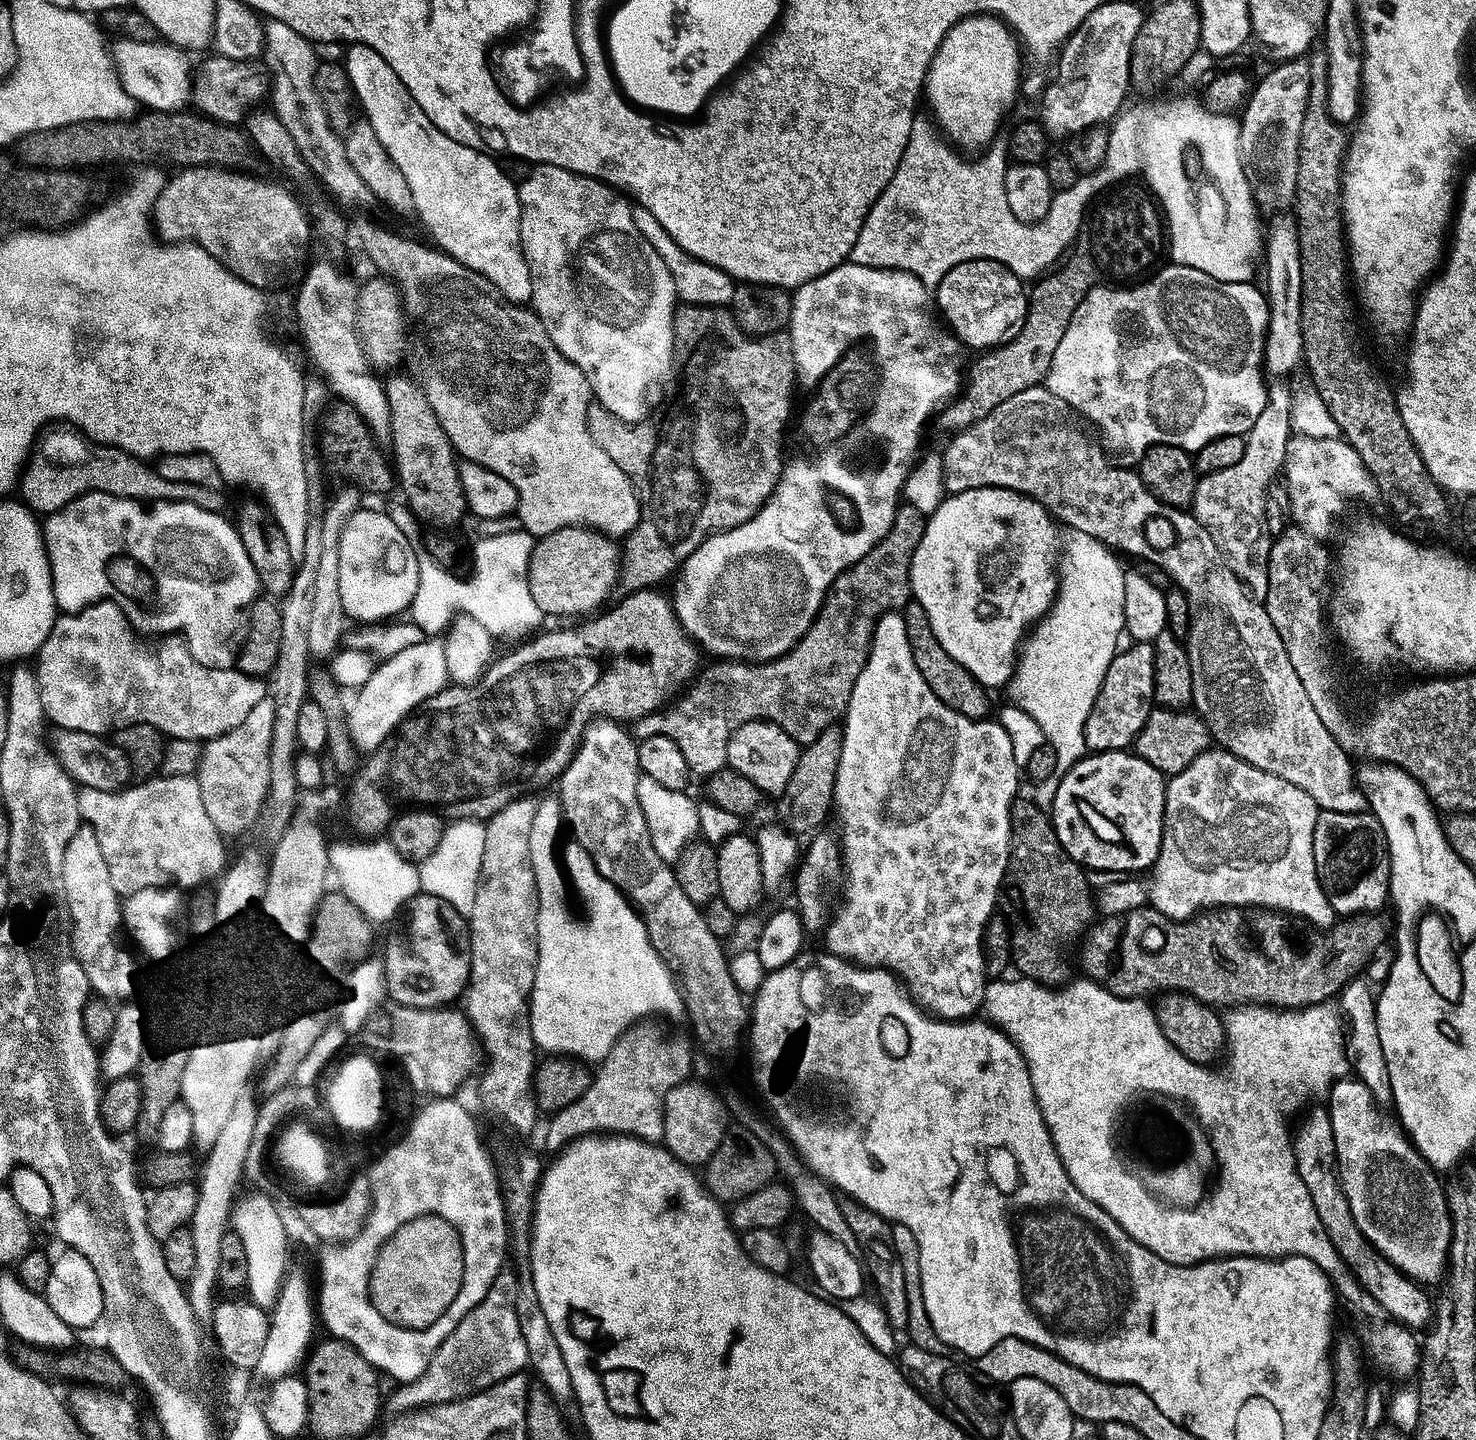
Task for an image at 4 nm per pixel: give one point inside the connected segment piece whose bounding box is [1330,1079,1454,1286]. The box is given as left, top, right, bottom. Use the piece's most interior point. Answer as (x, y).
(1389, 1183)

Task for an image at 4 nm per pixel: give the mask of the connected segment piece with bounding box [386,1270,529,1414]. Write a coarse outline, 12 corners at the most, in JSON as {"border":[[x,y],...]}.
{"border":[[501,1272],[386,1408],[411,1414],[484,1392],[529,1367]]}

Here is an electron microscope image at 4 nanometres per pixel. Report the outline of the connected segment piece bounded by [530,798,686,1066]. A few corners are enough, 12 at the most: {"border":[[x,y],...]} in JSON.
{"border":[[559,799],[530,834],[541,1053],[596,1066],[683,1013],[643,915]]}

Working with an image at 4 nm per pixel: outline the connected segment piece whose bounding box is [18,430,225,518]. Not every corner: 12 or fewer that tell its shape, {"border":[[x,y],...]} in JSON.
{"border":[[49,431],[18,488],[52,516],[91,492],[225,511],[223,491],[166,482],[151,463]]}

